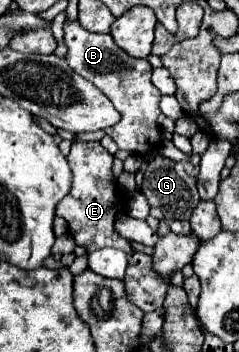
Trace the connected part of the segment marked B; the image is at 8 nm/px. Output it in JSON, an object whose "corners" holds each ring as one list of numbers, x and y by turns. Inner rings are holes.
{"corners":[[77,21,65,23,65,45,69,49,69,67,105,93,121,113,119,123,115,127,107,127,105,133,119,145,119,149,125,149,131,155,153,155,153,151,161,147,163,129,157,123,161,115,161,91,151,83,151,63,147,59,129,57,121,47,115,45,111,35,89,33]]}

